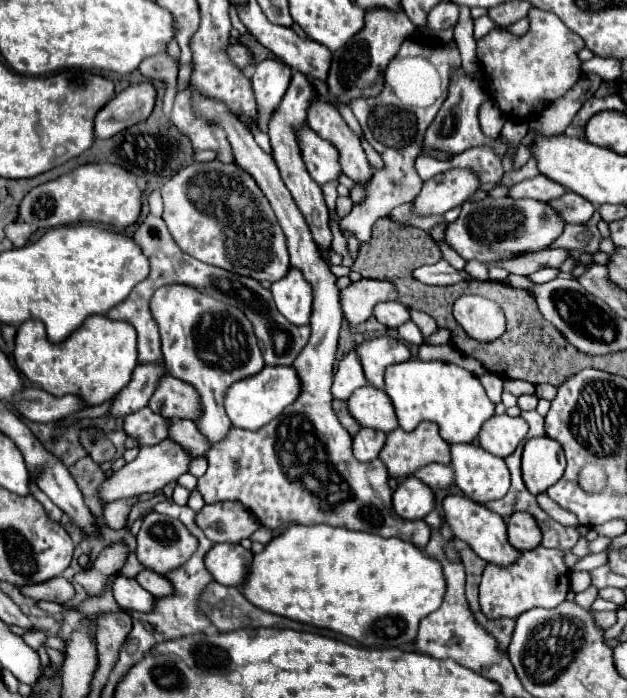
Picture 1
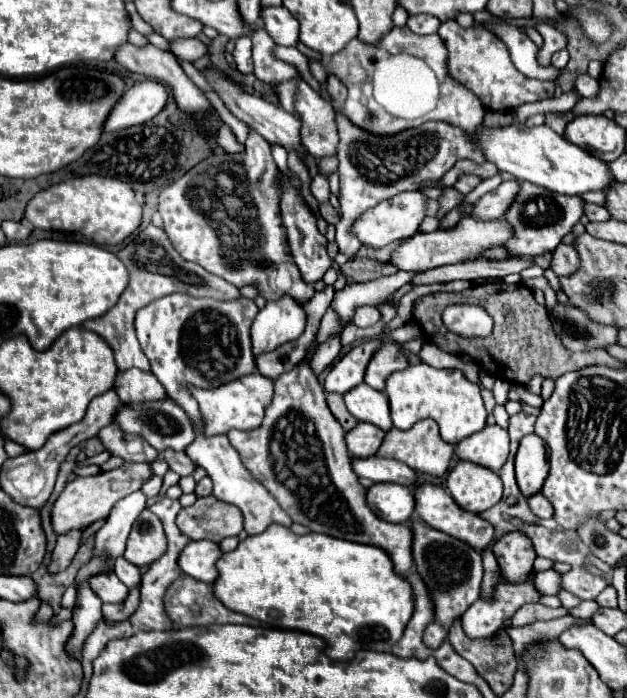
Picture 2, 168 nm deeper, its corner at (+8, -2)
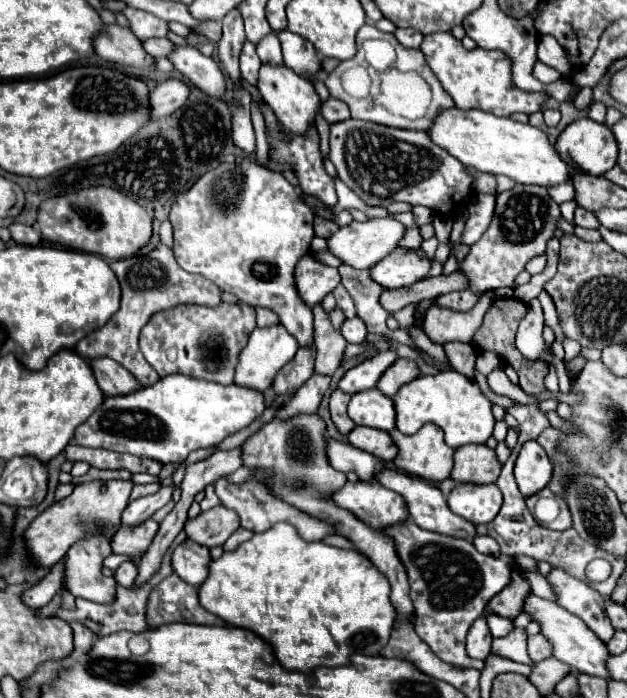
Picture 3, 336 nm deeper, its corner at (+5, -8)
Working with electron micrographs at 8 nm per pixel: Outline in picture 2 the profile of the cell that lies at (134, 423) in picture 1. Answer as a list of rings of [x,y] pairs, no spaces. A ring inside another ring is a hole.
[[[108,424],[98,432],[98,440],[102,442],[104,450],[110,452],[110,456],[120,456],[126,462],[154,462],[158,458],[158,452],[146,446],[146,442],[140,442],[134,434],[120,434],[116,426]]]

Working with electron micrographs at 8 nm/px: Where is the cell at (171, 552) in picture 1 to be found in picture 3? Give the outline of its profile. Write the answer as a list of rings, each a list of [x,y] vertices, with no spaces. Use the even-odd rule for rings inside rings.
[[[147,520],[141,526],[121,526],[119,532],[111,540],[111,550],[113,554],[125,554],[131,558],[133,564],[141,560],[141,556],[147,552],[151,540],[157,534],[159,524],[155,520]]]

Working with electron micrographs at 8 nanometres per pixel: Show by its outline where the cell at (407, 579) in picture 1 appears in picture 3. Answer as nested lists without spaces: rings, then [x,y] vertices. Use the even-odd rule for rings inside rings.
[[[285,522],[275,524],[271,530],[267,530],[263,534],[255,534],[251,540],[243,542],[237,550],[225,552],[219,560],[213,560],[209,564],[209,576],[199,588],[199,602],[205,610],[217,614],[227,624],[251,630],[257,636],[261,636],[265,642],[269,642],[273,646],[275,656],[279,658],[281,666],[285,666],[289,670],[301,670],[301,672],[307,672],[307,674],[317,666],[347,666],[347,664],[351,664],[353,654],[367,654],[367,656],[379,654],[387,646],[391,630],[395,628],[395,608],[391,608],[387,580],[383,580],[383,576],[379,576],[379,570],[371,564],[369,558],[365,558],[357,550],[343,550],[343,548],[327,546],[323,542],[307,542],[307,540],[299,538],[299,534],[295,532],[295,528],[291,524],[285,524]]]

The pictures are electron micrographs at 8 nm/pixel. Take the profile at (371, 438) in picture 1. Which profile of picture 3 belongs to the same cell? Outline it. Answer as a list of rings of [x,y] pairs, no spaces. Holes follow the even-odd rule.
[[[355,426],[353,432],[347,434],[349,444],[365,450],[385,462],[391,462],[397,456],[397,448],[391,440],[391,436],[385,430],[377,430],[377,428],[367,428],[367,426]]]

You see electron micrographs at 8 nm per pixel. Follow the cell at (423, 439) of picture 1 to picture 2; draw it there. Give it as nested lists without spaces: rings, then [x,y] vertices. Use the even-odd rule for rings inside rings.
[[[420,420],[410,430],[396,430],[396,428],[388,430],[386,438],[378,450],[378,456],[396,458],[396,460],[408,464],[412,470],[432,474],[432,476],[442,476],[448,470],[452,454],[454,454],[454,446],[440,438],[438,426],[434,420]]]

